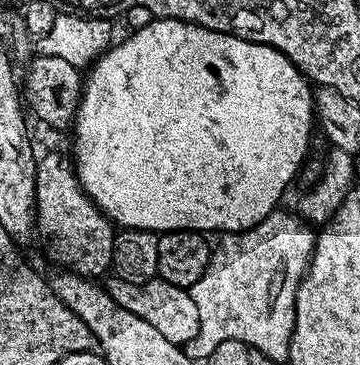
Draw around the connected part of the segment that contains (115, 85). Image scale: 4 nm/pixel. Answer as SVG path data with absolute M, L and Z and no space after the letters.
M155 18L147 26L130 31L120 44L114 43L98 60L94 60L83 80L81 103L77 105L77 119L71 125L73 132L72 159L75 161L81 188L104 216L118 229L134 228L148 232L199 232L224 234L243 232L256 226L282 202L281 195L297 176L305 155L309 152L309 131L315 128L313 107L314 89L310 81L282 52L266 44L247 42L226 32L216 32L185 20Z

